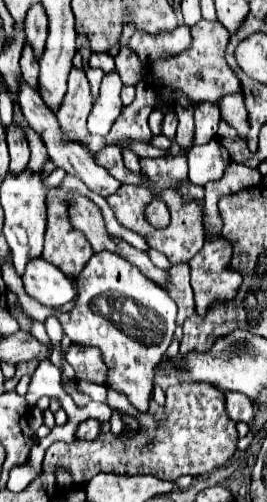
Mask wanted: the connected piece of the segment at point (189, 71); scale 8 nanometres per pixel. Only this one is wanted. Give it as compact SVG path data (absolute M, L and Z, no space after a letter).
M200 19L192 27L192 46L189 54L180 53L176 57L164 57L148 65L148 73L154 79L154 87L162 101L170 101L170 93L178 93L188 97L194 105L202 101L214 101L224 97L226 93L240 93L240 81L224 59L229 33L218 21Z

